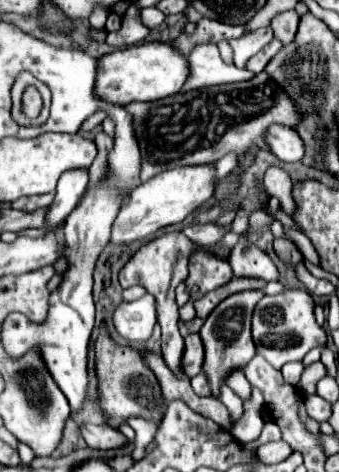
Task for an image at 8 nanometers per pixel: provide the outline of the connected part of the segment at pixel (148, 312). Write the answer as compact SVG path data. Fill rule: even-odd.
M146 294L134 302L122 302L114 314L112 322L122 338L128 342L146 342L156 324L156 300Z

